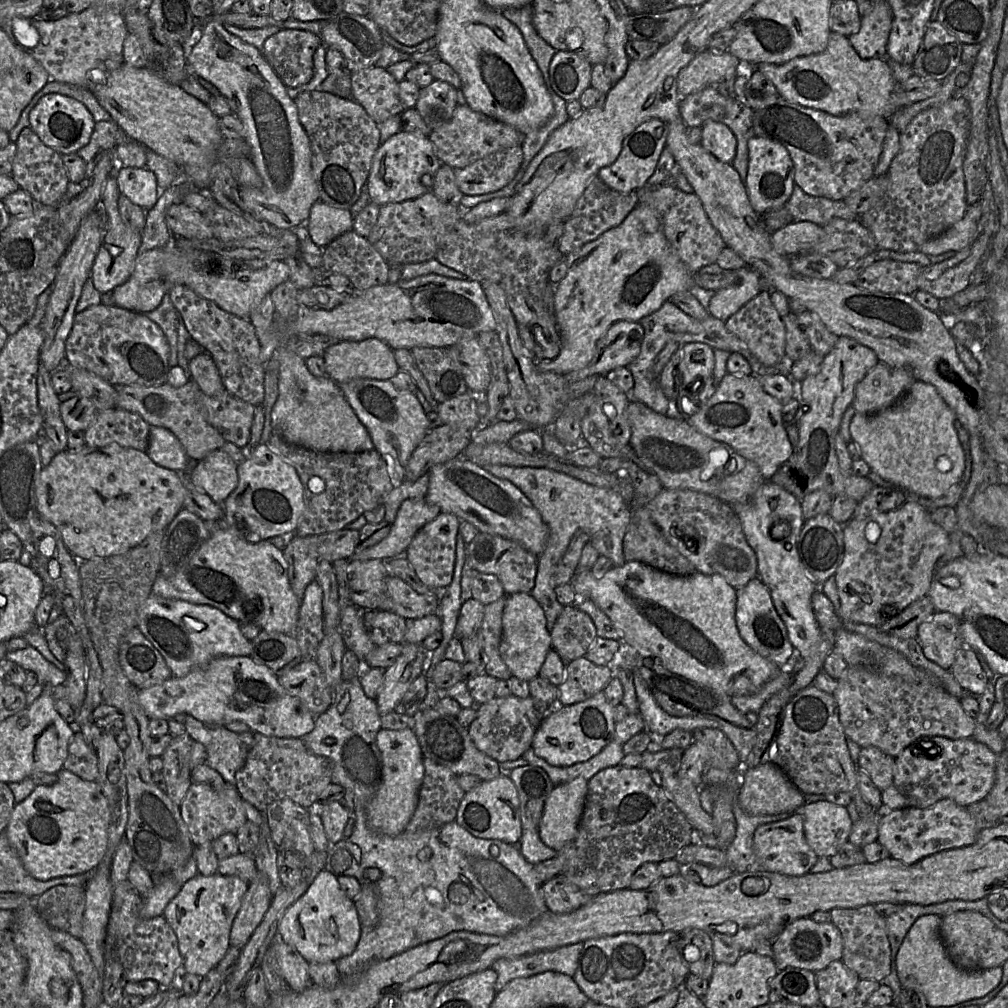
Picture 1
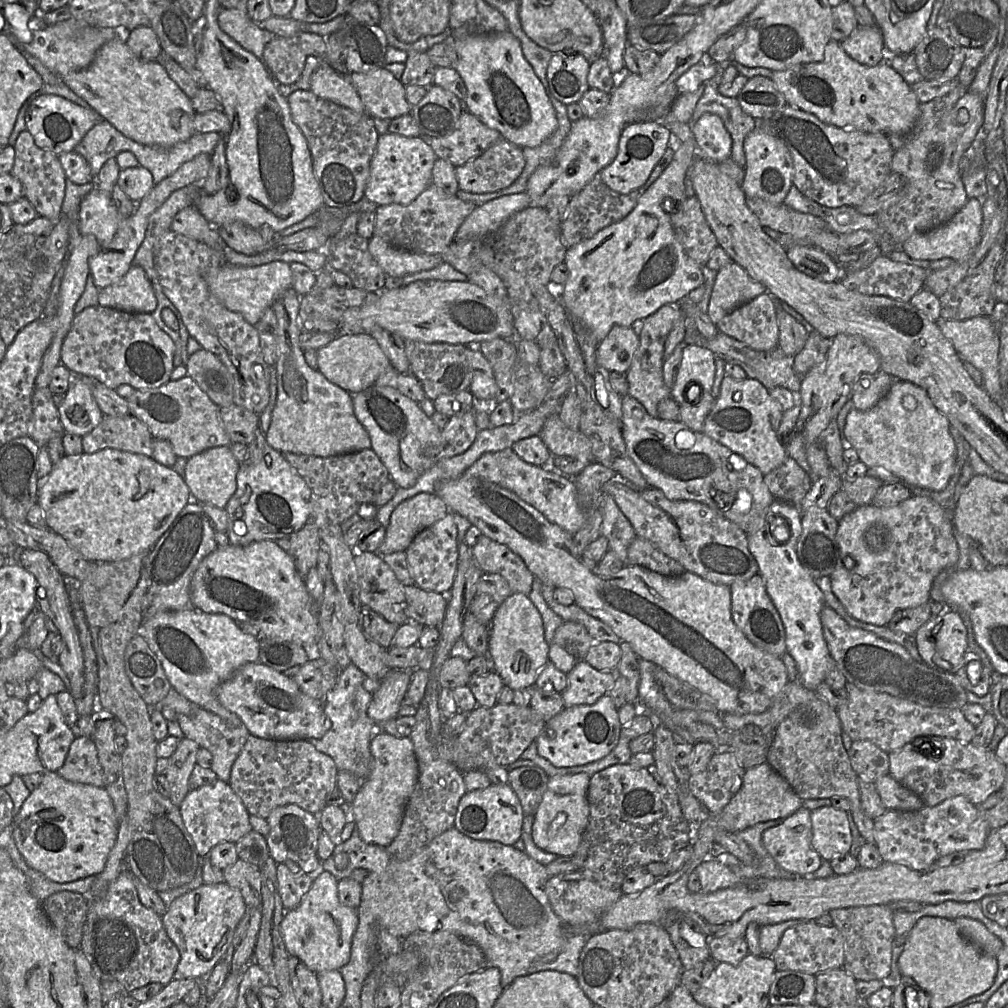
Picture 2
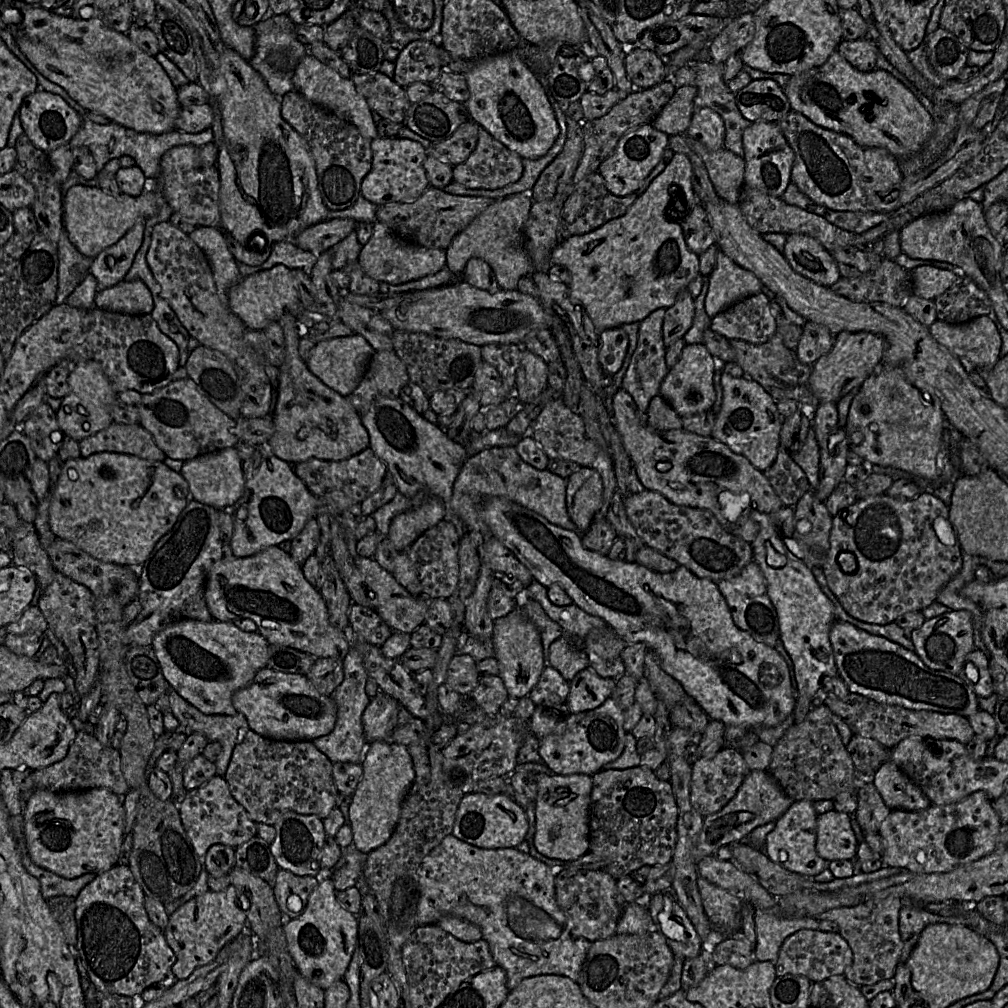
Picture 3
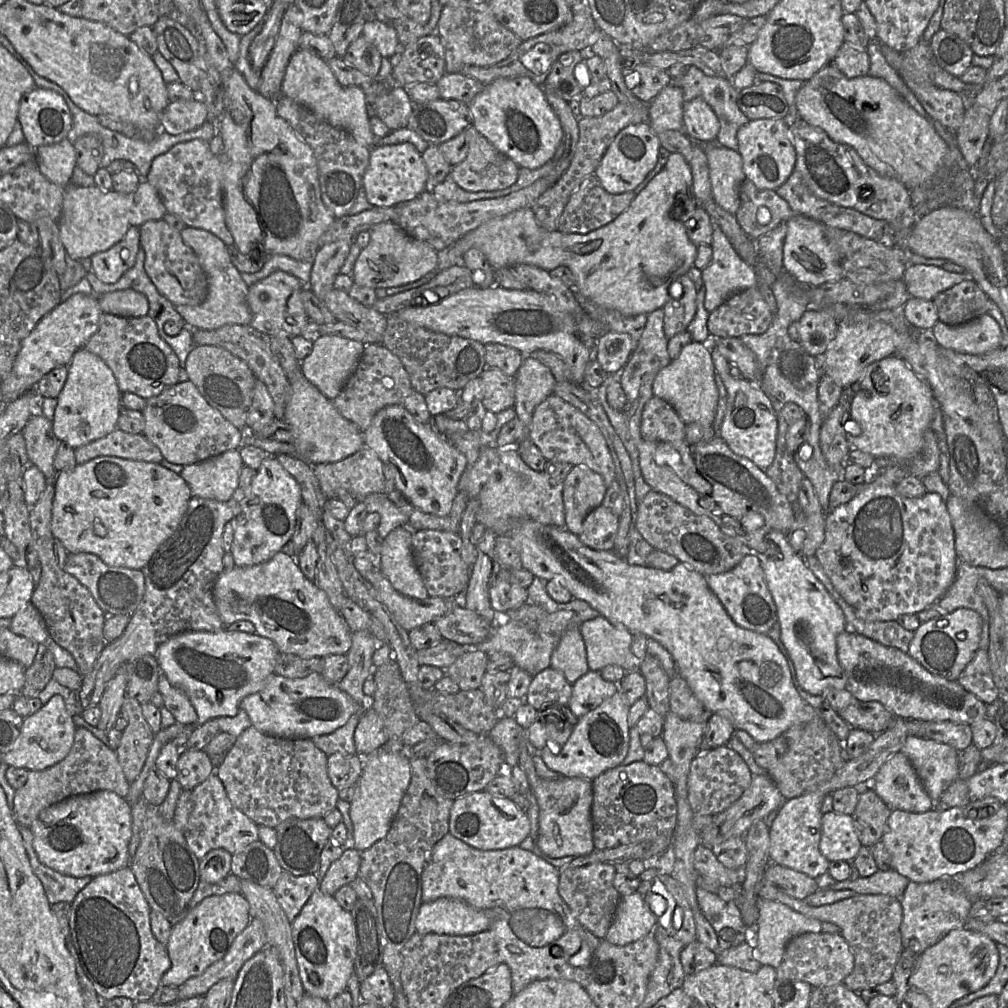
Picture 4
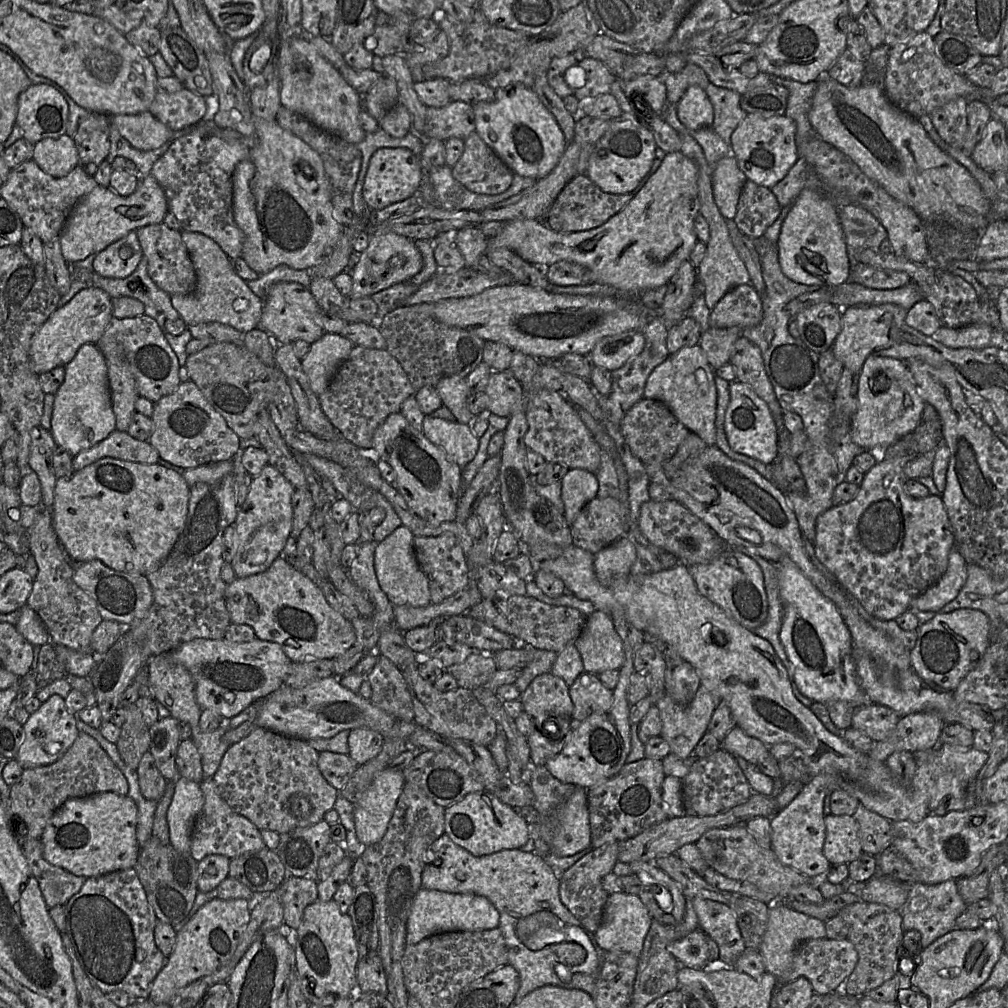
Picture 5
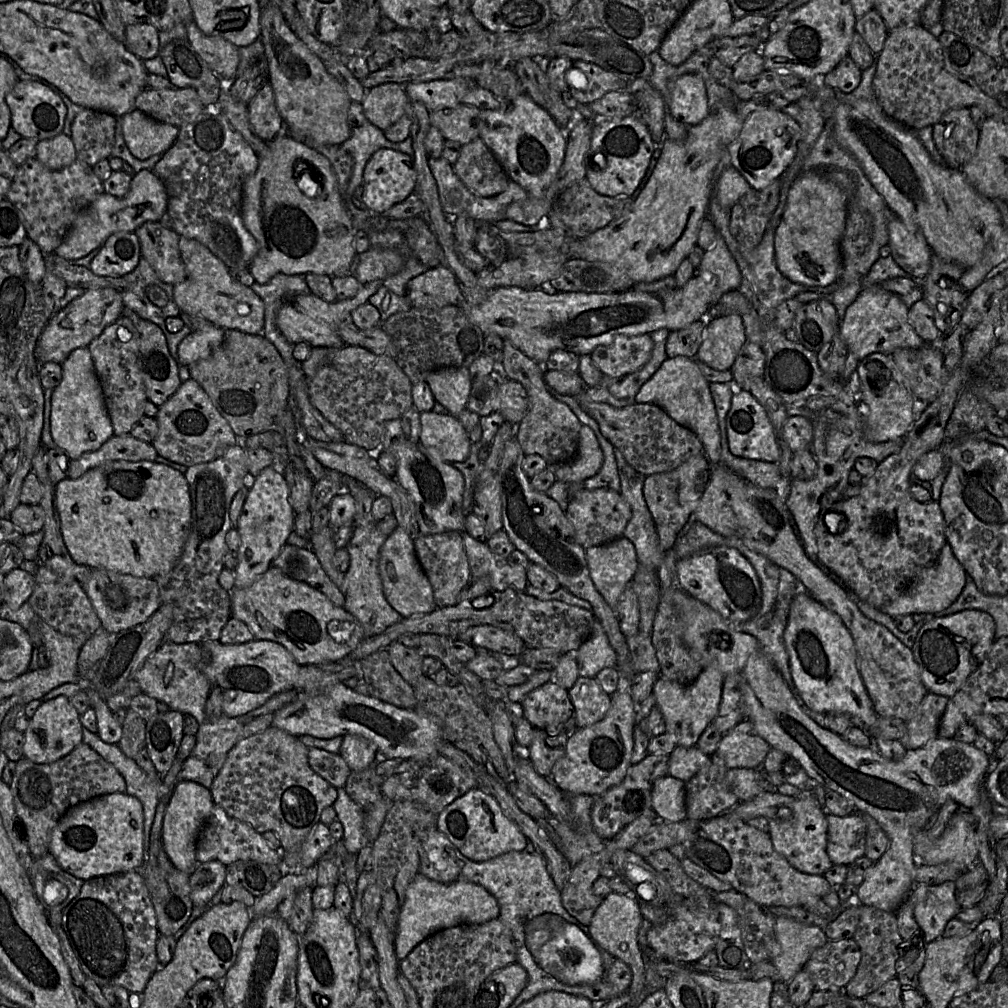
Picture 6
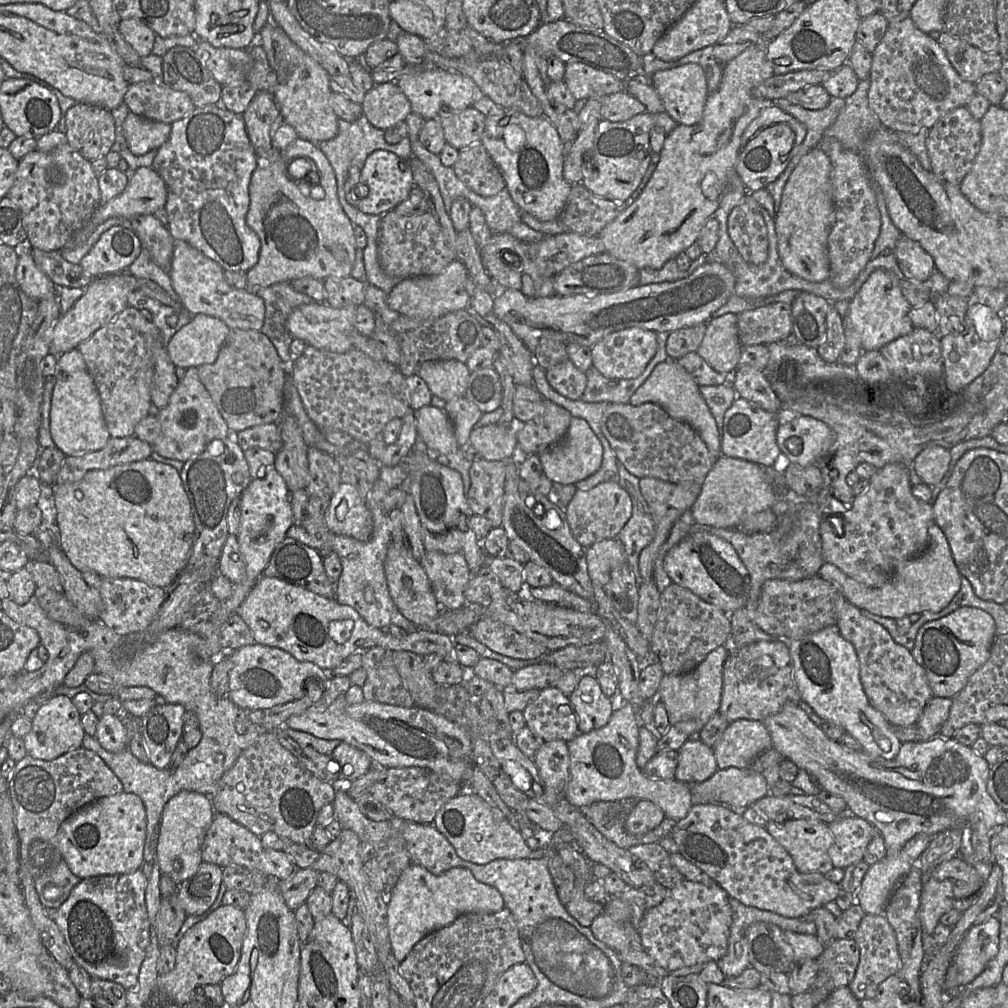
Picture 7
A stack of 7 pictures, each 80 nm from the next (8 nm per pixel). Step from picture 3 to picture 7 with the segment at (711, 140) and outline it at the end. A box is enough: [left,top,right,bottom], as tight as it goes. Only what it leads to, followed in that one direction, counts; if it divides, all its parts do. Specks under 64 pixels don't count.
[650,63,708,125]

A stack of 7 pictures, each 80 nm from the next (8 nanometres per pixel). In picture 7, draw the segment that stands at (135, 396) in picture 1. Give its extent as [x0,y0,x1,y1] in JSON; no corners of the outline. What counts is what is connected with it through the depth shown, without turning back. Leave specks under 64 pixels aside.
[153,367,229,462]

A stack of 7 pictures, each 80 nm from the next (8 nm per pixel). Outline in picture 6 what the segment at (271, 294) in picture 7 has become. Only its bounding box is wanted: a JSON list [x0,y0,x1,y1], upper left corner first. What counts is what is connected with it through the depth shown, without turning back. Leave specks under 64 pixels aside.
[250,274,310,367]

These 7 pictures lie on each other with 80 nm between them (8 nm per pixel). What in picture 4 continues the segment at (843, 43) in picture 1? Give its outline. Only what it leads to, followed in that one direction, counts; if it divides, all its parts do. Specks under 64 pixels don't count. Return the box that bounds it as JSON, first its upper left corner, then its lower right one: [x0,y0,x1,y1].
[796,63,970,191]

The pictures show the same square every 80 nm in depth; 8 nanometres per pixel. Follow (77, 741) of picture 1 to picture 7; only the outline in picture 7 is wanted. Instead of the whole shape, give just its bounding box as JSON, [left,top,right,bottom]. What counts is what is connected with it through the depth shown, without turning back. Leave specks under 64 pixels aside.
[8,746,124,879]

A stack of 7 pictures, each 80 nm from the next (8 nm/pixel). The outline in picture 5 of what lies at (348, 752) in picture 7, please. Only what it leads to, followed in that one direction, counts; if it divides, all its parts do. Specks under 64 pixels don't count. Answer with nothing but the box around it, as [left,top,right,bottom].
[348,729,385,766]

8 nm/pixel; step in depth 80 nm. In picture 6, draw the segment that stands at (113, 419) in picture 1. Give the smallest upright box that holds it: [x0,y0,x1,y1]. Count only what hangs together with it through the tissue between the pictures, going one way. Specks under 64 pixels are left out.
[69,433,158,479]

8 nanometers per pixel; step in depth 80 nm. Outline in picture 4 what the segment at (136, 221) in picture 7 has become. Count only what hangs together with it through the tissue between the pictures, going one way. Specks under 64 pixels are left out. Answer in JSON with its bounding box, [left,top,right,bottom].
[139,219,207,306]

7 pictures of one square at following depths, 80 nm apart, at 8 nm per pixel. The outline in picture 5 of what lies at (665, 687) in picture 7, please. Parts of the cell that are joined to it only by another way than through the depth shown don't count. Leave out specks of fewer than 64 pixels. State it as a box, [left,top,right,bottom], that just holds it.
[656,686,718,759]

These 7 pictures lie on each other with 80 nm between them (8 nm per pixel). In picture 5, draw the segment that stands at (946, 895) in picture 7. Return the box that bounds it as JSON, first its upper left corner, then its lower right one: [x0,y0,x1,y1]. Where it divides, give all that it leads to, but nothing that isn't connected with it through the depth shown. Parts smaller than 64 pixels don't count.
[900,879,967,949]

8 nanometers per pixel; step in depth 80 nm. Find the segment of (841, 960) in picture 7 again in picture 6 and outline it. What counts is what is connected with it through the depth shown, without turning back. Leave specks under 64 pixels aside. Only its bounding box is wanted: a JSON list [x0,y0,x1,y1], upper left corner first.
[802,938,861,990]

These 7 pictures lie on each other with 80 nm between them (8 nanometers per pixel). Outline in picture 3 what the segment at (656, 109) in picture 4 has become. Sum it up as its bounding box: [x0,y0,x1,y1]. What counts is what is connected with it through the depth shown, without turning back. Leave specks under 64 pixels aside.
[651,85,697,135]

